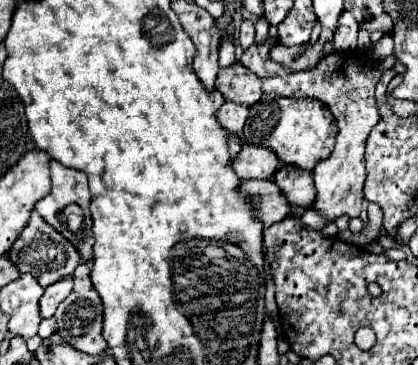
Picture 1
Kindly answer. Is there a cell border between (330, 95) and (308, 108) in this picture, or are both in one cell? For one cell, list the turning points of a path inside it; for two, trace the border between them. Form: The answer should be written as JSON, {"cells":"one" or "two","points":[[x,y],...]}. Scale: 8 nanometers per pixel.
{"cells":"two","points":[[264,94],[319,99],[321,103],[325,103],[333,114],[338,129],[335,148],[329,155],[329,158],[317,163],[317,166],[312,171]]}

